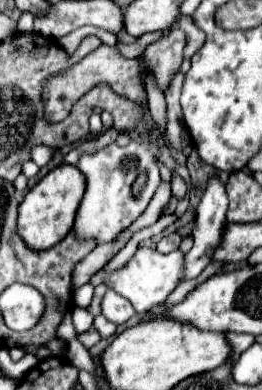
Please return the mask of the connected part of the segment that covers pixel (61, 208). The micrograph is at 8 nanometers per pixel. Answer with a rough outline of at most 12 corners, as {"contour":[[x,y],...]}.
{"contour":[[73,165],[49,171],[23,199],[17,235],[33,251],[73,227],[85,191]]}

